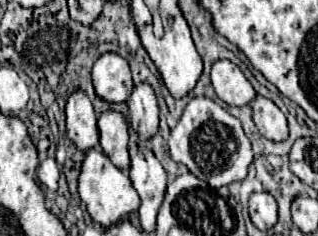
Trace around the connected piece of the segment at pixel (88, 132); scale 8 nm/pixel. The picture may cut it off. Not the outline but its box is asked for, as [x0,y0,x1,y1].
[65,91,99,151]

